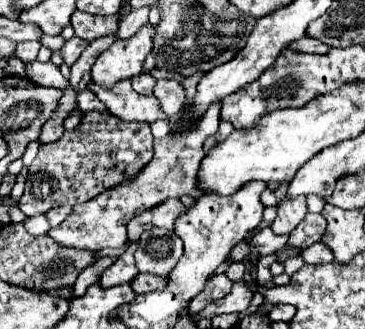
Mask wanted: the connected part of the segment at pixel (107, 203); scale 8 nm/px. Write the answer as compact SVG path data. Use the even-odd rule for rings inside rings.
M221 104L209 106L209 114L197 122L197 130L189 130L189 134L167 134L163 140L155 140L155 156L141 170L133 182L125 182L125 186L117 186L105 194L99 194L97 198L73 206L73 212L67 216L67 220L49 230L49 236L67 246L67 248L83 248L83 250L105 250L105 248L121 248L127 242L127 222L135 218L137 214L163 204L169 198L181 198L181 196L193 196L197 198L197 182L193 182L197 174L197 166L201 164L201 158L205 158L203 142L217 132L219 126L219 108Z

